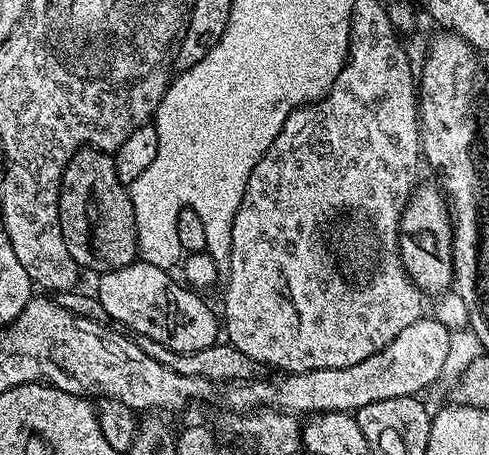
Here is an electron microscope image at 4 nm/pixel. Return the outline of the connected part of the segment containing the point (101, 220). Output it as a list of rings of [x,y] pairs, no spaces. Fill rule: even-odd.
[[[86,146],[80,148],[69,159],[61,175],[59,226],[63,230],[63,242],[67,246],[67,254],[71,254],[74,265],[81,270],[84,270],[86,266],[93,266],[85,258],[95,258],[95,254],[101,254],[101,246],[95,244],[95,234],[97,232],[137,232],[135,206],[131,206],[128,187],[121,184],[119,174],[115,174],[115,162],[110,153]]]

